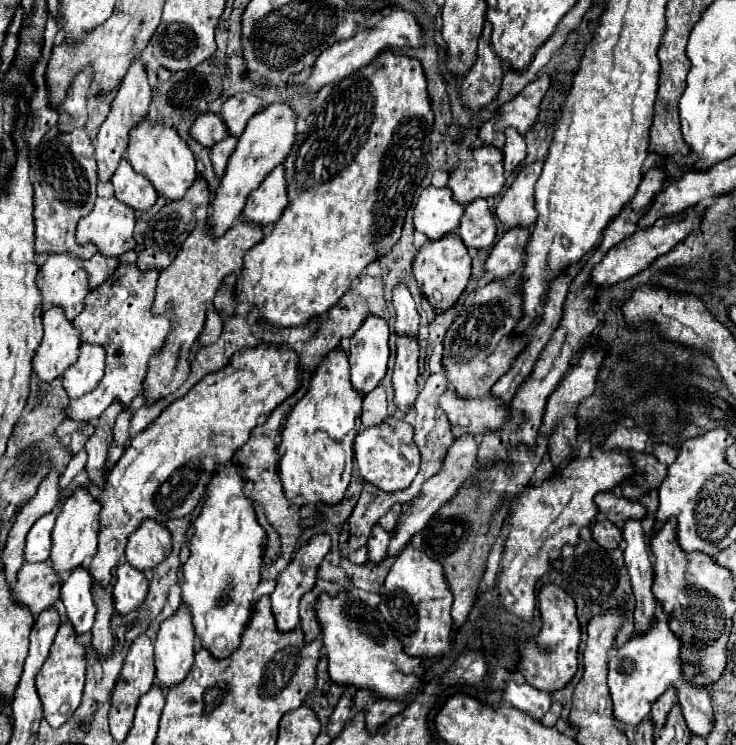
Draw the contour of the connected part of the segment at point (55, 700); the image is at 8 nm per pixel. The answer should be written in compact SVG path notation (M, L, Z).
M63 622L51 646L49 658L45 660L41 672L37 674L37 690L43 702L43 716L53 728L59 728L61 724L65 724L69 716L73 716L73 712L79 708L83 698L87 660L85 660L85 644L81 644L79 638L81 636L73 632L73 624Z

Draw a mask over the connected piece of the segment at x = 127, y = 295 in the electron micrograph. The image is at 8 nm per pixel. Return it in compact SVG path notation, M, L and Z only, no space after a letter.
M119 264L117 270L85 300L85 310L73 320L81 330L81 340L89 344L99 344L107 350L107 368L101 384L79 400L71 400L67 412L69 418L95 422L115 398L127 408L133 398L143 394L143 380L147 376L149 360L165 346L171 332L171 320L167 314L153 314L151 306L155 300L155 284L161 270L151 268L149 272L139 272L137 264Z

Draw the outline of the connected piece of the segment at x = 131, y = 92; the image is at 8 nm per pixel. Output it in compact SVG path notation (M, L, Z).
M139 56L137 60L133 60L133 64L129 66L125 78L119 84L117 96L111 102L111 112L107 116L107 120L101 124L99 134L97 134L97 144L95 144L95 156L97 156L97 168L99 168L99 180L107 182L113 172L117 170L119 160L123 158L125 150L127 150L127 142L129 142L129 130L147 114L149 110L149 102L151 102L151 86L147 82L147 68L143 58Z

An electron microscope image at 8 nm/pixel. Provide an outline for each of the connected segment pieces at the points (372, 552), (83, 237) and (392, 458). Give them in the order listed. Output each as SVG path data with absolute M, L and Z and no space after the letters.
M377 524L367 542L367 550L369 550L367 556L373 564L381 564L385 560L387 550L389 550L389 540L391 540L391 536Z
M97 198L95 208L77 224L77 242L97 244L103 256L121 256L135 248L135 210L111 198Z
M387 416L379 426L361 430L355 438L353 450L361 478L375 484L383 492L407 488L419 472L419 450L413 442L413 426L395 416Z

